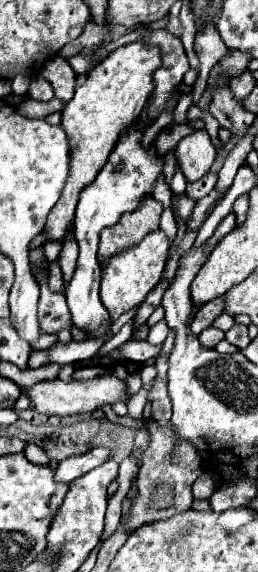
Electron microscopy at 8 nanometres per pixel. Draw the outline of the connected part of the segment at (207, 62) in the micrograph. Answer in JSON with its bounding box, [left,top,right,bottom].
[194,24,228,104]

